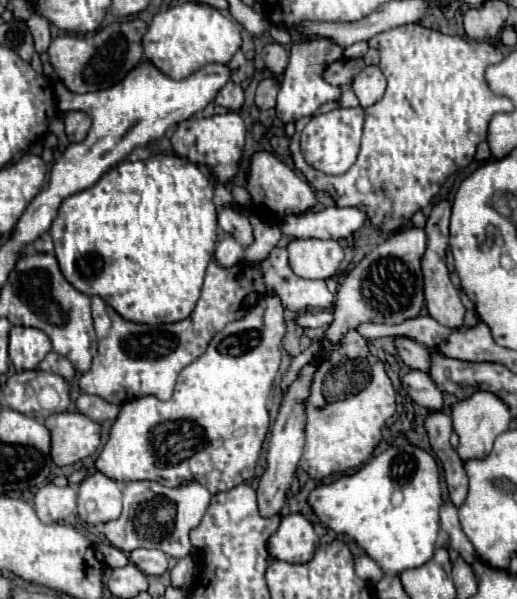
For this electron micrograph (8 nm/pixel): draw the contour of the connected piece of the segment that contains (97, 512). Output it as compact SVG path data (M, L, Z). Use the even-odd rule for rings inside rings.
M95 472L79 486L79 518L87 524L105 524L121 516L121 488L117 480Z

